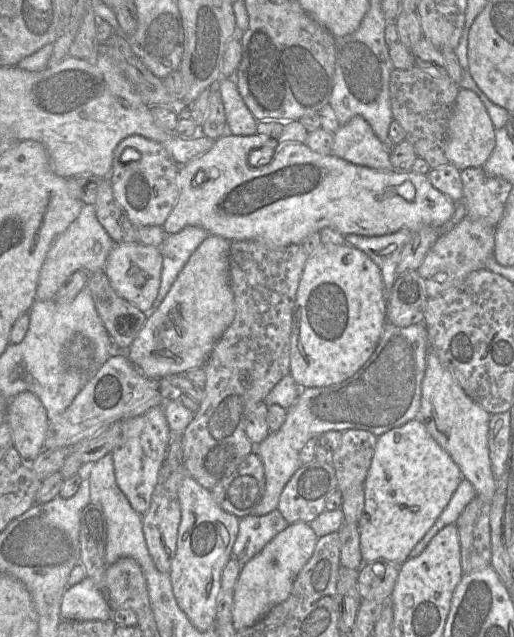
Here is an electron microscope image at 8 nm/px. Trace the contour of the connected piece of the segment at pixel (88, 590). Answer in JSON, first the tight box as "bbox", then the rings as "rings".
{"bbox":[60,577,113,621],"rings":[[[86,577],[80,583],[67,587],[63,593],[60,616],[70,621],[109,621],[113,610],[106,598]]]}

